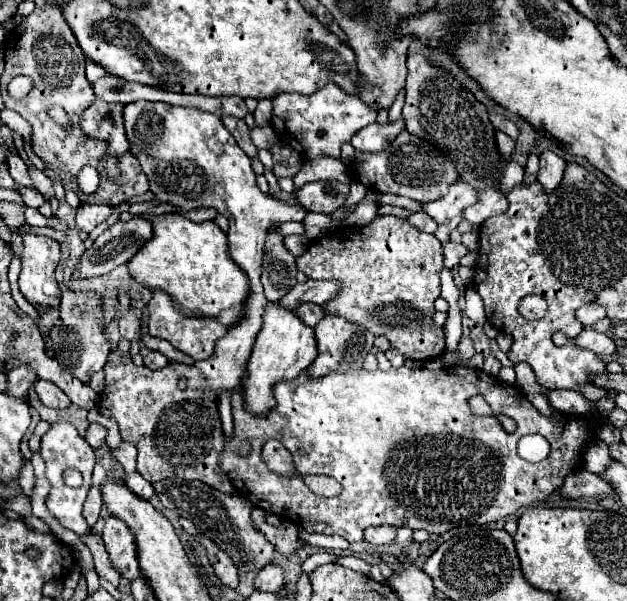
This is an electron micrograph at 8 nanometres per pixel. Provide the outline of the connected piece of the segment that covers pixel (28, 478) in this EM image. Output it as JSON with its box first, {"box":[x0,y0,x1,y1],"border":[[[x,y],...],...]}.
{"box":[19,460,35,498],"border":[[[24,460],[23,462],[19,475],[19,485],[23,492],[31,498],[35,485],[35,475],[33,467],[28,460]]]}

